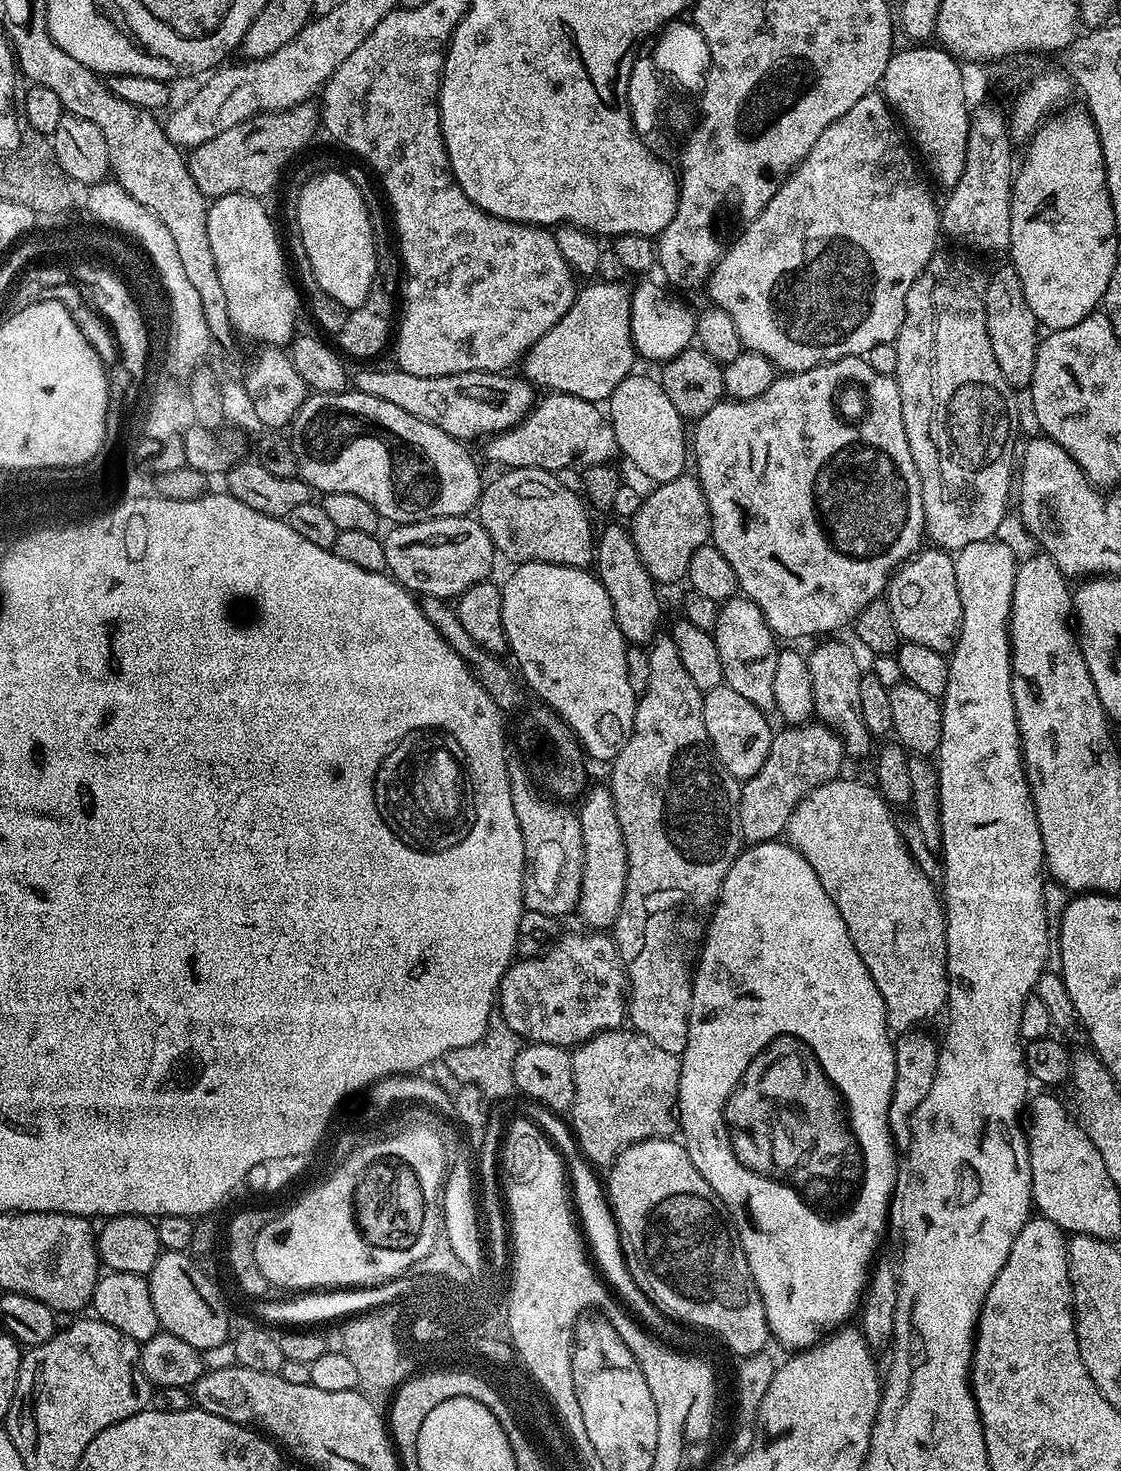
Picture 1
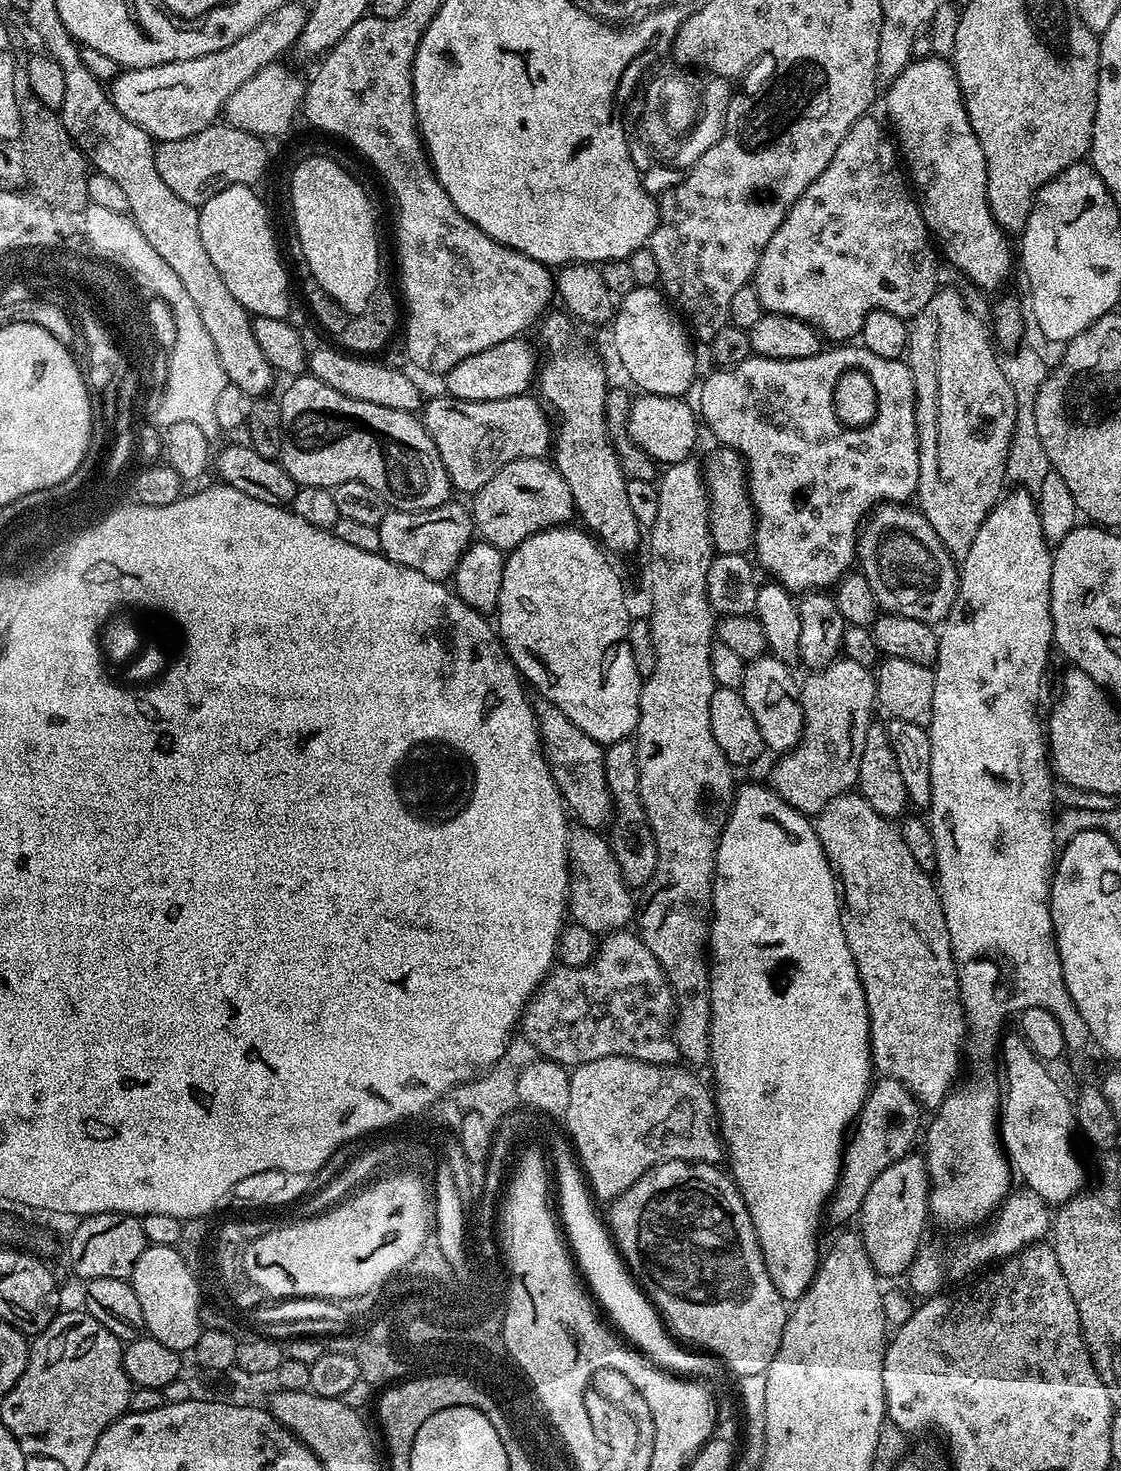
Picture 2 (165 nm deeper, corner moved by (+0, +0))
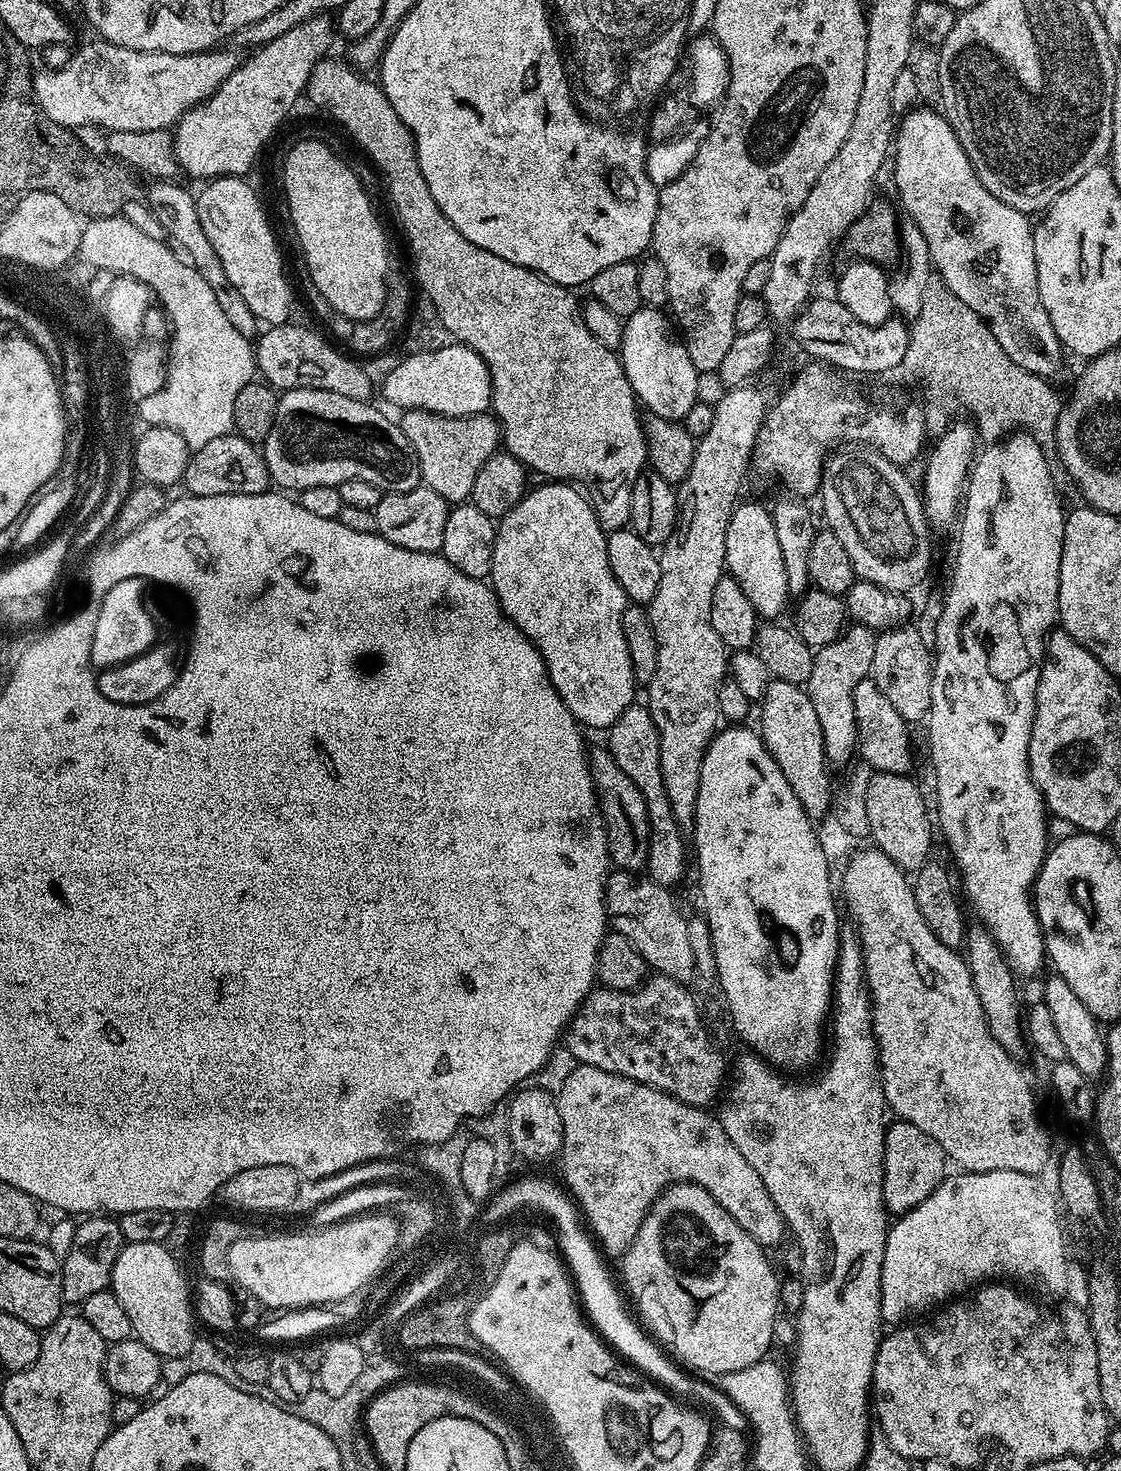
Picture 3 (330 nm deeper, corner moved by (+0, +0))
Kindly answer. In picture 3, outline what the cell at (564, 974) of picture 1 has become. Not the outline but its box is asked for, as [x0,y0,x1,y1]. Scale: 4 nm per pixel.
[563,974,726,1106]

